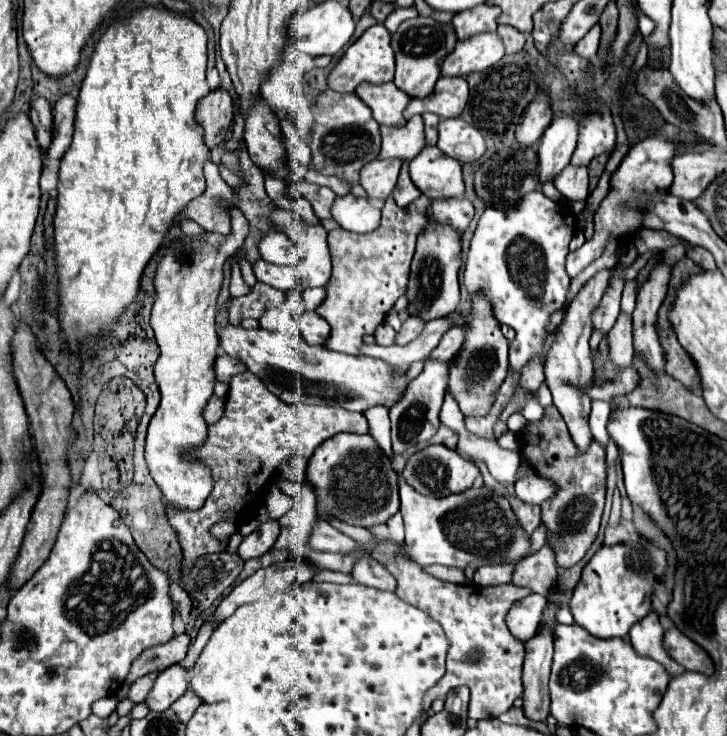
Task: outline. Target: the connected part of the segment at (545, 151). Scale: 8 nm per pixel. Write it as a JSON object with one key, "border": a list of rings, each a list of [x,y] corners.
{"border":[[[560,114],[552,120],[552,124],[542,134],[538,144],[540,158],[540,182],[554,180],[554,176],[570,164],[570,158],[576,150],[578,138],[578,120],[572,114]]]}

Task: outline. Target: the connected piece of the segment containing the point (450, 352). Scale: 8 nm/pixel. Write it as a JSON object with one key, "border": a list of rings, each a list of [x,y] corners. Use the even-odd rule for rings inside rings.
{"border":[[[462,326],[450,328],[444,334],[442,342],[438,344],[438,348],[430,354],[430,358],[432,360],[450,360],[450,358],[454,358],[460,352],[462,344],[464,344],[464,328]]]}

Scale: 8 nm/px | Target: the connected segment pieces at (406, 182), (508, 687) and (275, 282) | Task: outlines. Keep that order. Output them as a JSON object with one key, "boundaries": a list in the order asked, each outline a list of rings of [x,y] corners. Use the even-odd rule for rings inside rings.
{"boundaries":[[[[404,162],[402,170],[400,170],[400,176],[398,176],[398,184],[392,192],[392,198],[396,200],[398,206],[406,206],[406,204],[414,202],[418,196],[420,196],[420,190],[412,184],[412,180],[408,176],[408,164]]],[[[386,540],[376,544],[372,550],[372,558],[378,560],[398,582],[396,596],[420,610],[424,610],[432,620],[438,620],[444,628],[446,638],[450,640],[448,656],[446,656],[446,674],[430,688],[424,696],[424,702],[432,702],[434,698],[446,698],[452,688],[468,686],[470,688],[470,704],[468,716],[474,720],[482,718],[498,718],[506,712],[512,702],[522,696],[522,662],[524,662],[524,644],[514,640],[510,630],[506,628],[504,616],[516,600],[532,594],[530,588],[520,588],[514,584],[498,584],[498,586],[476,586],[475,584],[452,584],[438,580],[426,574],[416,562],[410,562],[398,552],[398,544]],[[472,652],[484,652],[478,664],[464,662],[464,656]]],[[[256,260],[252,268],[254,268],[256,278],[272,288],[278,288],[282,292],[298,288],[298,272],[292,266],[278,266],[266,260]]]]}

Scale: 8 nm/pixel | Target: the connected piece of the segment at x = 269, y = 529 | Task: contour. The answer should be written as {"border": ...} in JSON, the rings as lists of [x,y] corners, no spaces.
{"border":[[[268,520],[264,524],[260,524],[250,536],[246,536],[238,548],[238,556],[242,556],[242,560],[250,560],[250,558],[258,558],[262,554],[266,554],[276,538],[280,534],[280,524],[278,520]]]}

